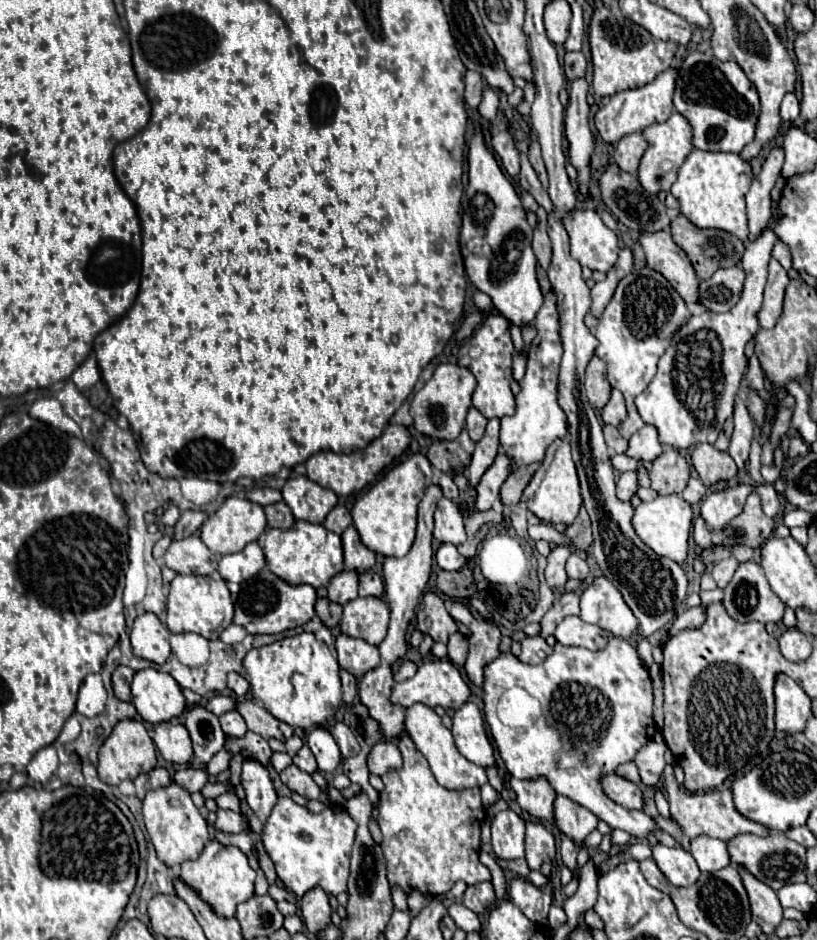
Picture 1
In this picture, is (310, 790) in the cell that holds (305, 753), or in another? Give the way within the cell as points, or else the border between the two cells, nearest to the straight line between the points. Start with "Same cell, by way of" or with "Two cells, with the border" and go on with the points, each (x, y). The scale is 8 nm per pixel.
Two cells, with the border (293, 764), (297, 765), (297, 767), (299, 767), (301, 771), (305, 771), (305, 773), (311, 774)

